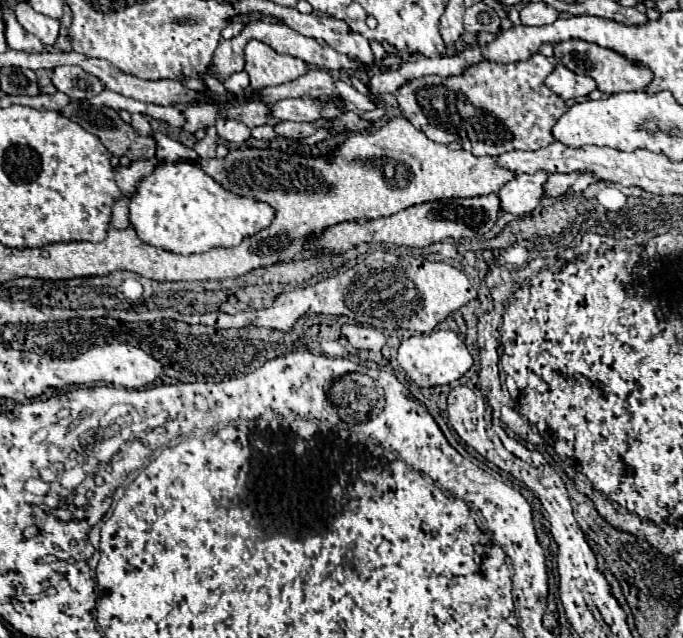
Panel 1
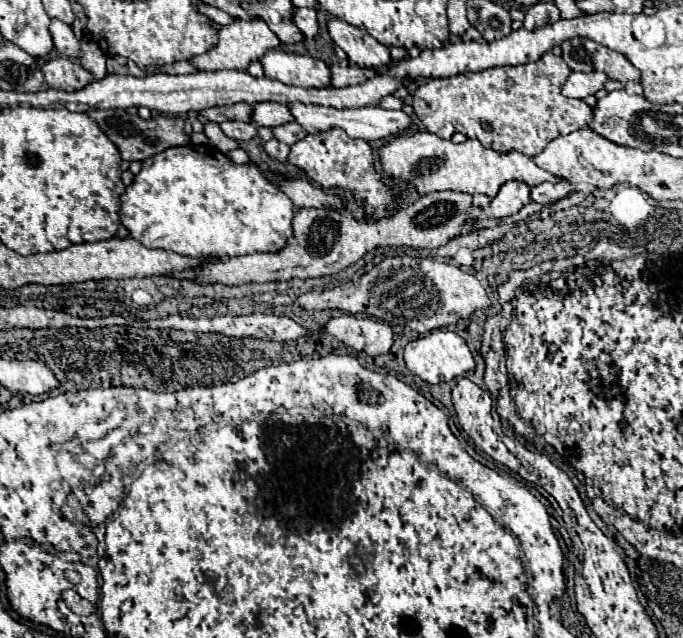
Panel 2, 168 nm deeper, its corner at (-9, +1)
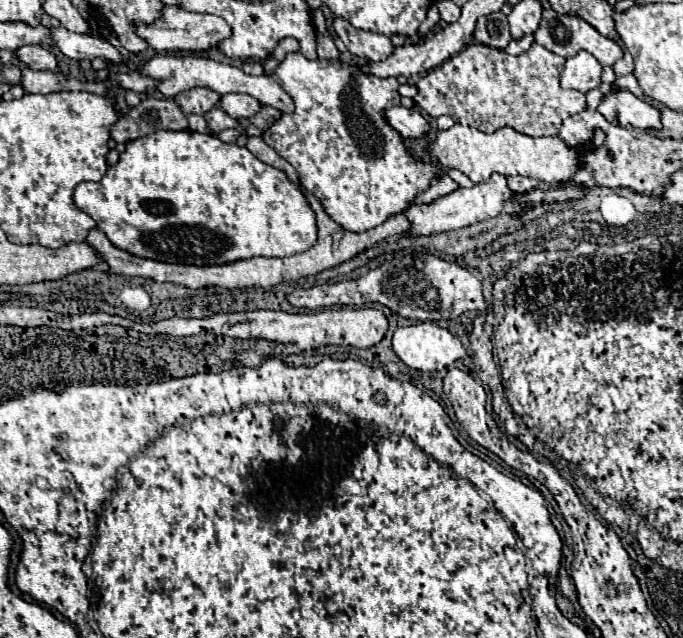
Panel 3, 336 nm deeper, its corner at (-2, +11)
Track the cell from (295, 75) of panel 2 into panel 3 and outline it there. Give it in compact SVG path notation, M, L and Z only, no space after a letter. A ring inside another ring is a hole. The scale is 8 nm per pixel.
M298 51L284 57L284 61L274 69L272 79L278 81L294 99L296 111L292 115L282 115L280 121L262 133L262 139L300 173L298 177L302 187L314 193L322 201L326 213L346 231L364 233L382 225L388 217L406 209L418 193L436 181L434 165L416 161L406 151L400 133L384 121L384 109L400 105L398 81L394 77L380 79L374 75L364 75L356 65L342 63L340 67L340 61L312 61Z

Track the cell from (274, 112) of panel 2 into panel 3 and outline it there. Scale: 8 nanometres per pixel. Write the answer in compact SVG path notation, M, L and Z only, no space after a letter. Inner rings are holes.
M228 93L228 95L222 95L220 107L230 117L234 117L234 119L250 119L250 117L254 117L262 109L260 101L256 101L254 97L244 95L244 93Z

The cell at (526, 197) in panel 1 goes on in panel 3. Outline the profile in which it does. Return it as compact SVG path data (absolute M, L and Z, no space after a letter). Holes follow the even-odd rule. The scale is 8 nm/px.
M494 173L490 177L490 181L478 183L472 189L458 187L454 193L444 195L444 197L436 199L430 205L412 205L410 209L406 209L408 219L412 223L410 231L414 235L434 235L434 233L462 229L462 227L468 227L468 225L492 219L492 217L496 217L504 209L504 203L508 201L508 197L512 197L512 191L508 189L506 177L500 175L500 173Z

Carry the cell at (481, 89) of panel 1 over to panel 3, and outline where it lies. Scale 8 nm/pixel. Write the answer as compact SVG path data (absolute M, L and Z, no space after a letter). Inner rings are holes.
M470 43L458 55L452 55L442 65L428 71L428 75L424 75L416 83L418 93L414 95L414 103L434 119L440 115L450 115L456 123L476 127L482 133L494 133L496 129L512 127L518 133L524 133L530 137L556 135L566 117L576 115L586 109L584 93L560 87L558 75L562 73L562 69L564 69L564 59L560 55L544 49L538 43L532 43L532 47L518 57L508 55L502 49L492 49L492 47L480 45L480 43Z

